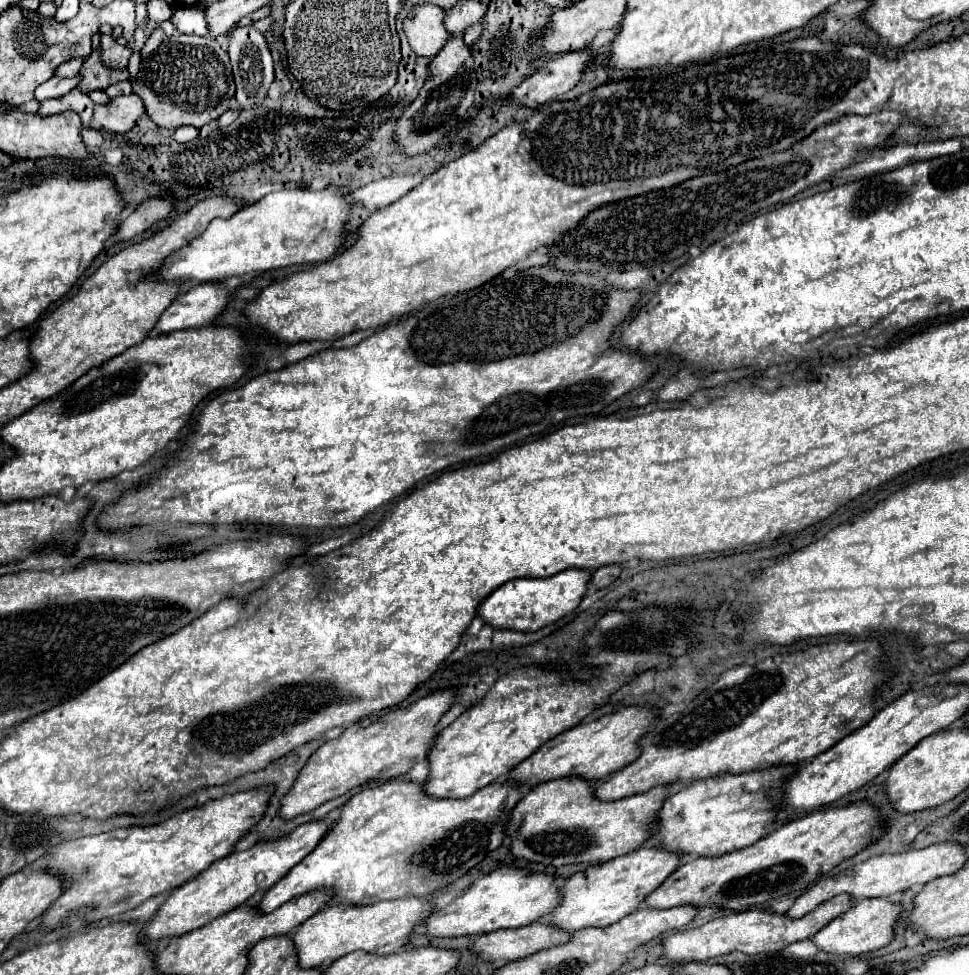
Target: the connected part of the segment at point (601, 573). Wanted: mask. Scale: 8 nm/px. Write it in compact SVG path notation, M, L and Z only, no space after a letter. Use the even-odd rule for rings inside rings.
M611 564L611 566L601 566L599 570L593 572L593 578L591 582L597 586L597 588L605 588L609 586L617 576L621 574L621 566L619 564Z

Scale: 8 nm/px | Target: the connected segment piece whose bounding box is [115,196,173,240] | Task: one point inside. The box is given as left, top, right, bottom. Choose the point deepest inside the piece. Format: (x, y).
(155, 209)

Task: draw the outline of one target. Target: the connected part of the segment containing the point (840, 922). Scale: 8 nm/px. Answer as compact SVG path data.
M865 898L857 900L851 910L837 916L833 922L829 922L823 930L819 930L811 940L829 954L839 956L859 956L873 950L879 950L887 946L893 940L893 930L903 912L901 904L889 902L885 898Z

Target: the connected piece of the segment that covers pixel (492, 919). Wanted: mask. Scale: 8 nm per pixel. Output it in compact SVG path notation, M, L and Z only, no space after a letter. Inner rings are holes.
M503 866L479 878L463 896L453 900L443 910L437 910L427 920L429 936L479 936L499 928L519 928L549 916L561 904L561 892L555 886L555 876L535 874L523 868Z

